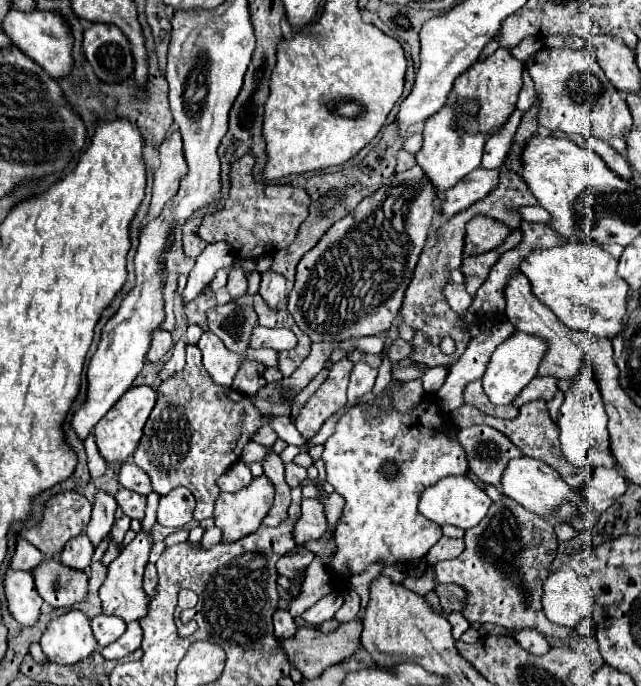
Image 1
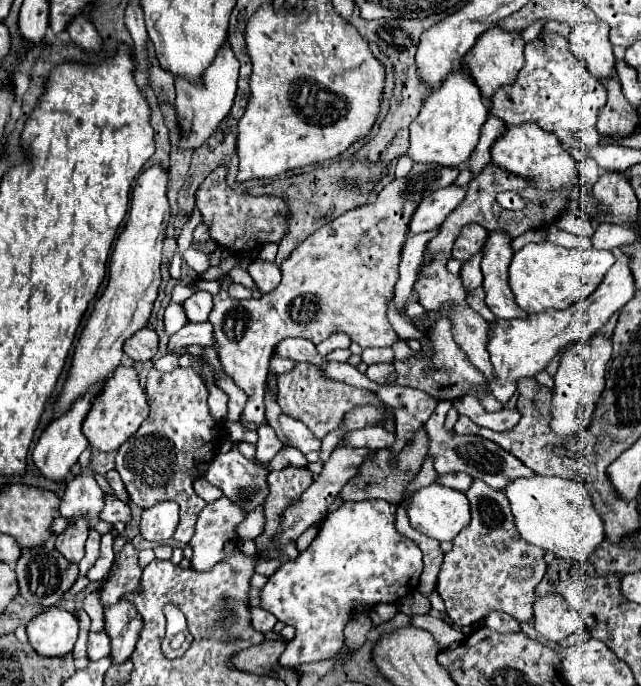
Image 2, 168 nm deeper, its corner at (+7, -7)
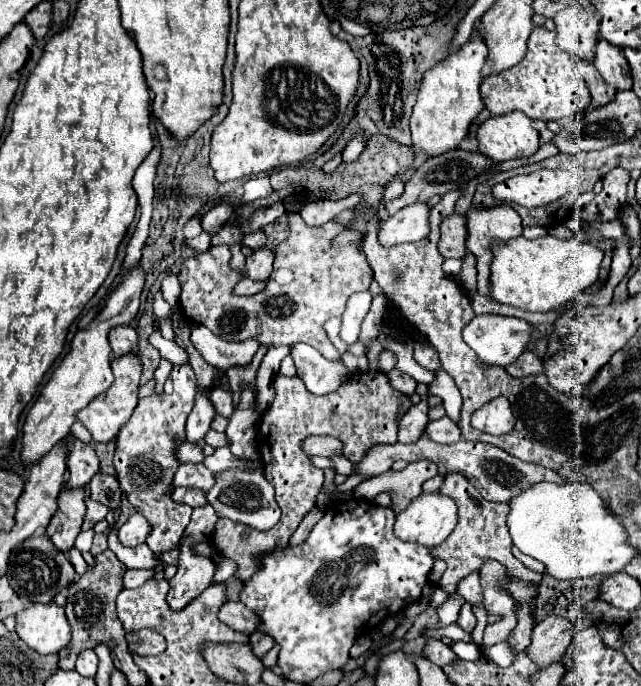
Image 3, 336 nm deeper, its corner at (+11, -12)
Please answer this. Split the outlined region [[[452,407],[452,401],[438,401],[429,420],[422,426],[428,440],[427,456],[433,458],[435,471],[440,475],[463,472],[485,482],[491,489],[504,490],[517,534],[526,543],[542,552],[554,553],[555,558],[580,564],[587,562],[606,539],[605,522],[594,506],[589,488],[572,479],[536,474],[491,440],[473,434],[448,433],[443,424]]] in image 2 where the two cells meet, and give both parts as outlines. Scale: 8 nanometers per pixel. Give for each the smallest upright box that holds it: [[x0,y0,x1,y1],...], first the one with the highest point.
[[422,401,536,490],[504,474,606,564]]

